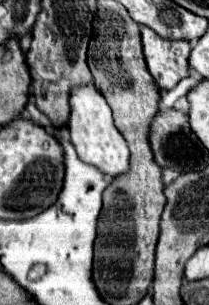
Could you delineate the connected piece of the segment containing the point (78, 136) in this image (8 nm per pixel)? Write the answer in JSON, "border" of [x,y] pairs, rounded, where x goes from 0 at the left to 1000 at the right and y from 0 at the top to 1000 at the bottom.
{"border":[[[450,279],[344,292],[335,357],[344,364],[335,364],[325,423],[335,423],[344,475],[364,482],[373,515],[402,534],[478,554],[507,574],[517,593],[612,567],[612,554],[622,554],[622,541],[612,541],[612,475],[603,475],[593,449],[574,443],[574,430],[555,423],[545,390],[536,390],[536,357],[517,351],[507,325],[469,305],[469,292],[450,292]]]}

